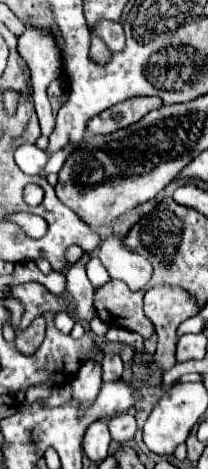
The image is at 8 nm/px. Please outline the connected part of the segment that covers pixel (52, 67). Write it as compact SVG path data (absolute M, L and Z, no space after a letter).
M25 24L25 32L21 34L18 40L17 50L20 56L23 56L31 68L31 88L33 88L33 102L35 102L35 112L39 116L39 125L42 135L47 137L53 132L55 127L55 115L52 112L49 98L47 98L47 87L57 76L61 76L63 62L57 50L55 36L49 30L41 30L33 24Z

